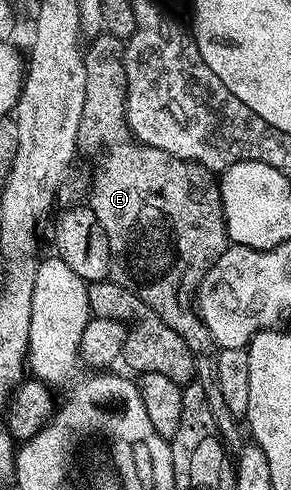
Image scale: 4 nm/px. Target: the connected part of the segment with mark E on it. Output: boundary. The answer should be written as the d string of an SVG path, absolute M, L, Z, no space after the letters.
M107 33L97 36L91 47L85 48L84 73L84 113L80 117L78 130L79 152L94 159L94 184L90 187L88 206L96 213L96 221L108 236L110 250L109 278L124 285L144 305L148 305L162 318L164 325L176 329L180 337L192 349L194 354L194 373L196 382L203 387L208 396L208 405L212 408L212 417L216 420L218 432L222 441L231 452L242 450L244 440L242 431L238 428L239 416L228 409L224 401L224 393L220 390L220 368L216 366L220 350L214 342L212 333L202 323L197 310L192 306L192 300L198 294L200 281L212 265L226 252L228 236L226 234L226 218L222 204L222 188L215 172L199 163L190 163L187 159L176 157L164 149L148 147L138 142L126 124L126 64L124 62L125 42Z

